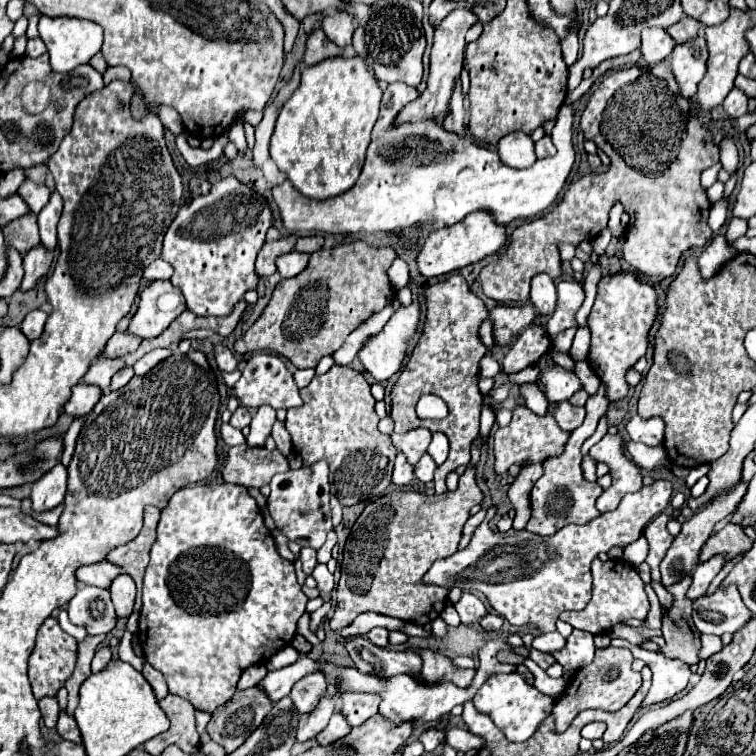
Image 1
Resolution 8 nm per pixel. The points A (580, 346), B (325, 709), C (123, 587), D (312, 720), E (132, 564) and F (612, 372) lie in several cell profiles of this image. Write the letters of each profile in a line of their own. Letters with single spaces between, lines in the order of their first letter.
A
B D
C
E
F

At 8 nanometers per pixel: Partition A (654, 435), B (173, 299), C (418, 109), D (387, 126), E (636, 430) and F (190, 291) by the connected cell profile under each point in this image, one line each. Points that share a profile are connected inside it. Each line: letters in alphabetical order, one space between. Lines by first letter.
A E
B
C
D
F

